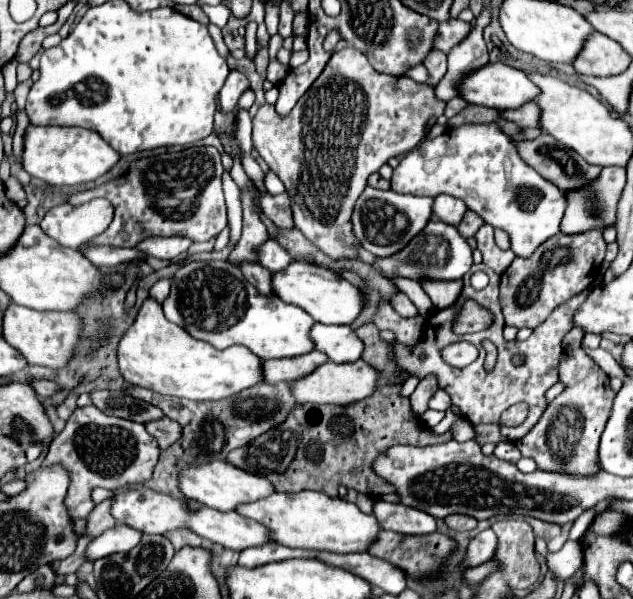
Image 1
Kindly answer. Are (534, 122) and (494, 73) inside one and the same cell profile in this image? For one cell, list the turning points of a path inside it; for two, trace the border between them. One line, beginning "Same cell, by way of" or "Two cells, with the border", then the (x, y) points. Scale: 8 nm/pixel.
Two cells, with the border (501, 113), (505, 112), (506, 110), (521, 108), (521, 105), (530, 102), (535, 102)

